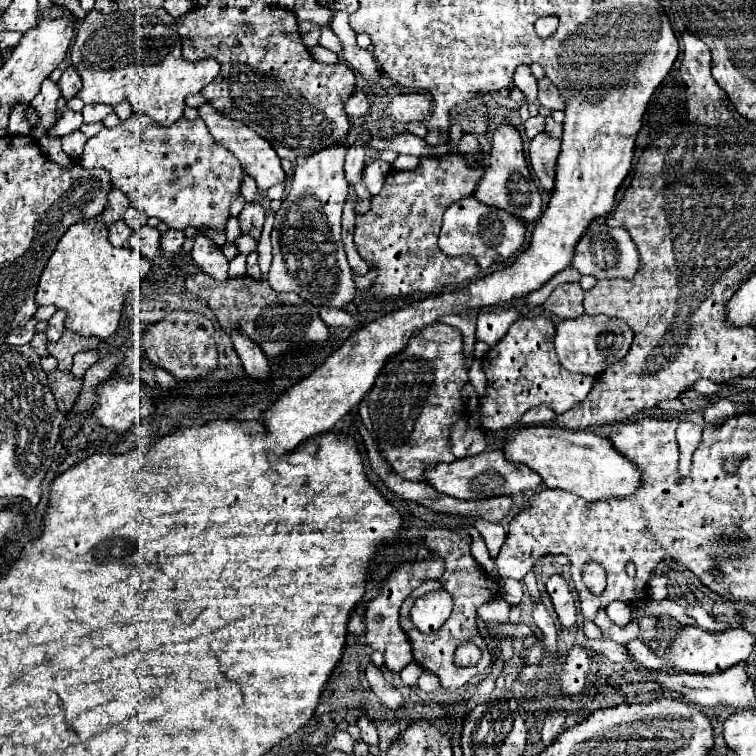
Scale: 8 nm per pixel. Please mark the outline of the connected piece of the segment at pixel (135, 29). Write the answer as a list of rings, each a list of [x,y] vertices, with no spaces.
[[[150,6],[136,12],[120,12],[120,10],[112,14],[102,14],[98,10],[88,12],[86,18],[78,22],[70,60],[82,78],[82,88],[80,94],[76,96],[84,104],[94,102],[114,104],[128,100],[134,112],[150,116],[160,126],[172,126],[172,122],[180,120],[184,110],[184,98],[188,94],[198,94],[220,72],[220,64],[214,58],[206,58],[200,62],[184,60],[174,18],[164,8],[150,8]]]

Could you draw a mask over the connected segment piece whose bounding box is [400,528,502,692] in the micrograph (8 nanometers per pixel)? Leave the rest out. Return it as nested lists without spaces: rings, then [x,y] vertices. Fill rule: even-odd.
[[[430,528],[426,532],[426,538],[424,538],[424,546],[426,550],[430,550],[430,554],[438,554],[442,556],[442,560],[446,562],[446,570],[444,570],[444,576],[438,578],[438,580],[428,580],[428,582],[422,582],[408,598],[406,602],[402,604],[400,608],[400,624],[412,644],[412,652],[414,652],[414,660],[426,670],[426,672],[432,672],[440,678],[442,682],[442,688],[448,690],[448,692],[454,692],[458,688],[462,688],[464,684],[468,684],[472,678],[480,676],[482,672],[486,672],[486,668],[492,664],[492,654],[486,646],[486,640],[484,636],[480,634],[478,630],[478,608],[498,596],[502,596],[502,590],[500,590],[500,584],[490,576],[486,574],[486,570],[474,560],[474,556],[470,554],[470,546],[472,546],[472,538],[468,536],[468,532],[464,528],[458,528],[458,530],[450,530],[450,528]],[[436,588],[444,588],[452,594],[452,600],[454,600],[454,610],[452,610],[452,616],[444,622],[444,626],[434,632],[434,634],[420,634],[412,622],[410,622],[410,608],[412,604],[416,602],[416,598],[420,598],[422,594],[426,594],[428,590],[436,590]],[[466,640],[474,640],[480,648],[482,648],[482,660],[478,666],[472,666],[472,668],[456,668],[454,666],[454,650],[458,644],[466,642]]]

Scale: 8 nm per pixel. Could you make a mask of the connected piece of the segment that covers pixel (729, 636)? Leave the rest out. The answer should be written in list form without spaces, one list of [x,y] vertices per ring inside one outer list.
[[[674,626],[672,628],[672,636],[670,642],[666,646],[666,650],[652,650],[646,644],[636,644],[636,642],[628,642],[626,648],[632,654],[632,658],[650,670],[664,670],[664,668],[672,668],[674,672],[690,672],[690,674],[714,674],[714,672],[722,672],[738,662],[744,662],[754,646],[754,636],[748,634],[742,628],[728,628],[722,632],[710,632],[710,630],[702,630],[700,626]]]

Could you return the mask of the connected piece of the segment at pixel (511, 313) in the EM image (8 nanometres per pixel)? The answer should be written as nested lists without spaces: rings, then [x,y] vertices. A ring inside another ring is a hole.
[[[496,310],[496,312],[486,312],[484,316],[478,316],[478,326],[476,326],[476,340],[484,342],[488,348],[496,346],[500,338],[508,332],[510,324],[518,318],[516,310]]]

